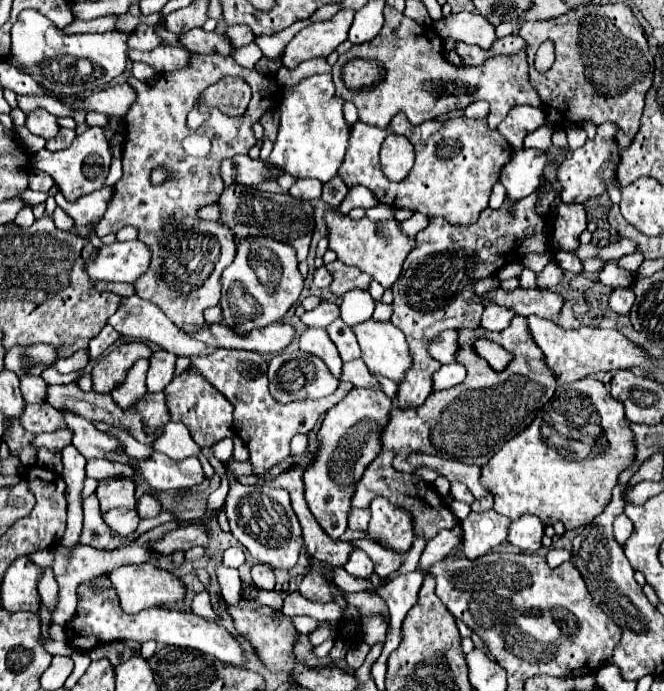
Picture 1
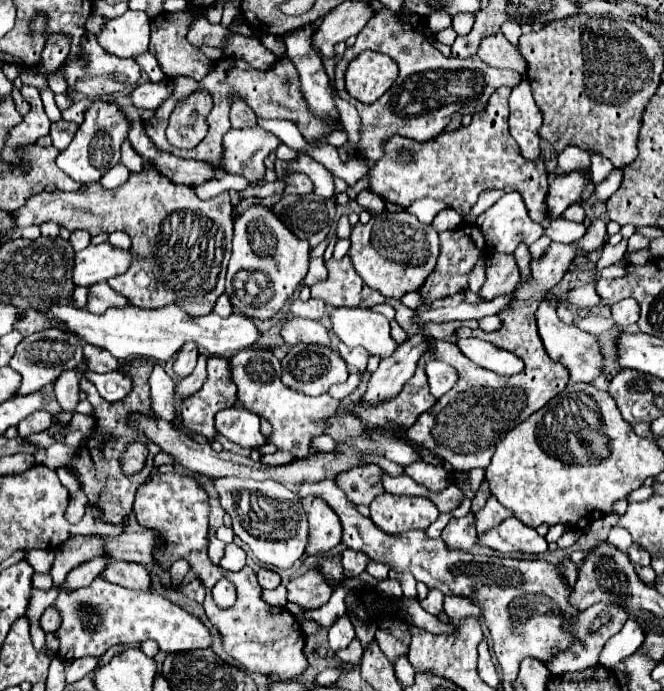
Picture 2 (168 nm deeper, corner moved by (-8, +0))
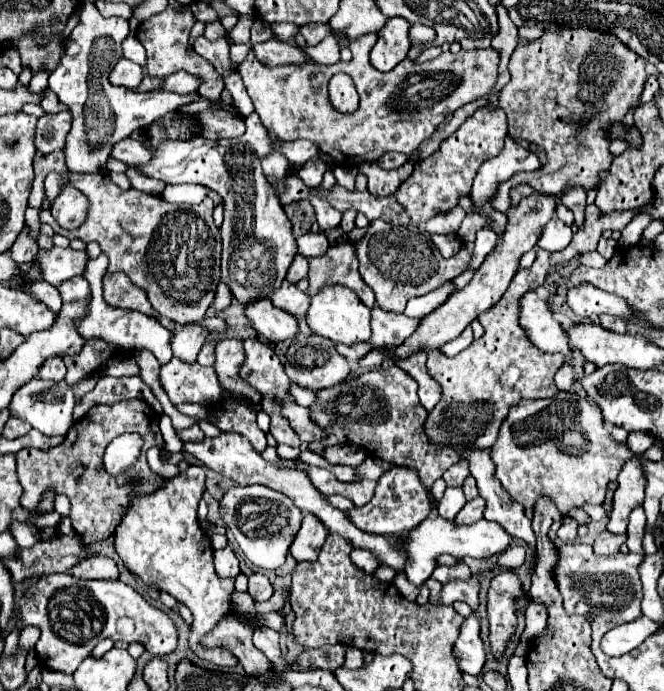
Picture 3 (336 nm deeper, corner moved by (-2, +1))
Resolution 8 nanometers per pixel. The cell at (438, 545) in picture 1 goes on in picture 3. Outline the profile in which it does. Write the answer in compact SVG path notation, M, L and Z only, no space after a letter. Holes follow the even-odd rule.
M478 496L478 498L466 502L466 506L456 514L454 524L458 524L458 526L474 524L474 522L478 522L482 518L482 514L484 514L484 500Z

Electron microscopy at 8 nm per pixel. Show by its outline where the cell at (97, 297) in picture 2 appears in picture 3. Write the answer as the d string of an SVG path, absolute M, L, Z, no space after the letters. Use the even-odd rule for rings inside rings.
M76 276L74 280L68 280L66 284L60 284L58 290L62 292L62 300L68 304L68 302L88 302L90 300L90 284L86 278L82 276Z

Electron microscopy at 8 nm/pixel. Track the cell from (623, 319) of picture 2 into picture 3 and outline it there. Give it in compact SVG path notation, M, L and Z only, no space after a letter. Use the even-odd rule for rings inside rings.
M602 314L600 316L600 324L612 332L618 332L618 334L624 334L626 332L626 320L624 318L618 318L618 316L610 316L610 314Z

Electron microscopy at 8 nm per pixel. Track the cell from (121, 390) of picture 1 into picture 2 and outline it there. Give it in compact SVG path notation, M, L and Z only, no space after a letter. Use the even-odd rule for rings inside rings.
M154 365L154 371L150 375L150 389L152 389L154 413L164 421L172 421L174 419L174 383L160 365Z

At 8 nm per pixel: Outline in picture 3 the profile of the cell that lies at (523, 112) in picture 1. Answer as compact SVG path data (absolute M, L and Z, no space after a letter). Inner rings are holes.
M506 134L504 150L492 160L486 160L486 164L482 164L482 168L474 178L474 186L470 192L472 212L480 212L484 206L488 206L490 200L496 196L498 186L506 182L510 176L522 170L538 170L538 168L540 168L538 156L528 148L520 146L510 134Z

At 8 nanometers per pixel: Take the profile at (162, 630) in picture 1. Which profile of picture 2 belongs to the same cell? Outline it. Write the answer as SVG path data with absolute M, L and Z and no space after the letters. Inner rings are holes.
M100 577L84 589L72 589L72 593L62 589L52 607L56 607L60 613L60 629L56 629L56 637L60 641L58 655L64 661L80 659L86 655L100 657L112 645L142 643L146 639L156 641L164 653L208 649L212 641L208 629L200 623L198 617L186 613L162 595L154 591L136 593Z

